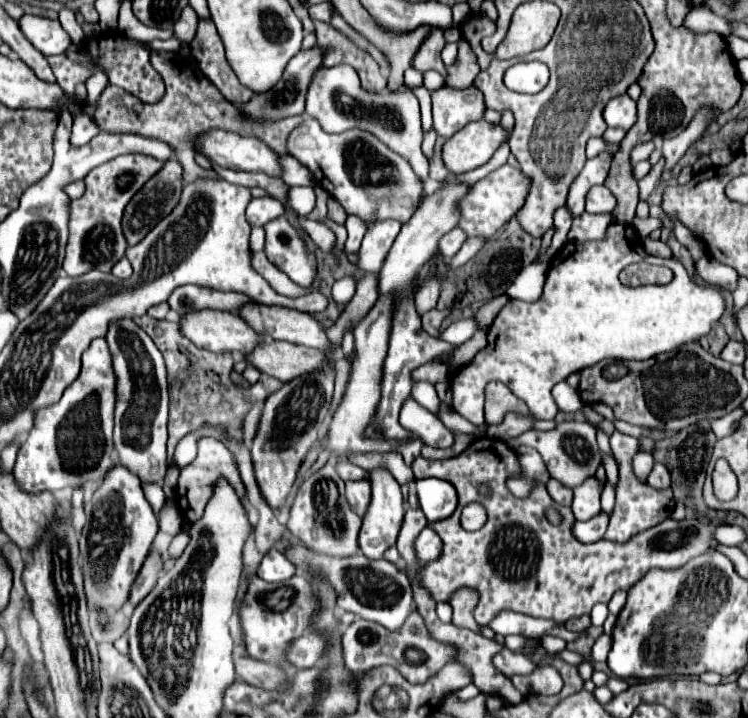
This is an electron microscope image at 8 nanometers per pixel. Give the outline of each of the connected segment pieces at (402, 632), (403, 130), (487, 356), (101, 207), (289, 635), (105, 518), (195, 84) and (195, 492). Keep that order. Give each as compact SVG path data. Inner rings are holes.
M413 611L409 621L405 621L403 629L399 629L397 633L387 631L385 627L381 627L373 621L365 621L365 619L353 621L347 627L347 631L343 633L343 659L345 659L345 667L353 675L369 673L371 669L375 669L379 665L387 665L387 661L399 661L393 667L409 683L425 683L445 663L453 661L453 649L443 649L443 645L437 645L437 641L431 641L429 633L425 633L421 615L417 611Z
M349 65L319 67L307 89L307 115L317 119L327 133L343 133L345 129L365 129L383 141L389 149L405 157L421 181L429 179L429 161L421 153L421 117L419 101L413 93L365 93L355 69Z
M611 223L611 227L607 229L607 237L603 241L587 241L581 245L569 245L567 241L551 259L541 299L537 303L509 299L509 303L501 309L501 313L495 317L493 325L487 331L489 345L483 351L479 351L469 365L457 371L457 377L453 377L451 381L453 409L473 425L483 425L483 389L489 381L501 381L514 395L525 401L535 419L555 419L559 409L551 395L551 389L559 381L567 379L571 373L581 371L609 357L643 361L709 335L711 327L723 317L727 307L721 289L713 285L697 285L677 259L647 255L641 239L635 237L635 234L637 232L630 224ZM635 261L665 265L673 271L675 279L669 285L625 287L619 283L619 273Z
M121 155L113 161L107 161L101 167L95 167L87 173L85 185L87 191L81 199L71 201L71 217L69 217L69 245L65 255L65 273L81 275L89 269L111 271L111 267L125 255L125 237L121 233L121 215L129 199L161 169L161 161L149 155Z
M245 575L245 579L247 593L239 605L239 627L247 655L289 669L289 665L285 665L287 643L309 627L309 609L313 609L313 601L309 601L309 581L299 575L285 583L267 583L257 575Z
M121 465L111 469L109 477L105 477L105 481L95 489L91 501L85 505L85 515L87 515L87 523L83 527L83 537L79 541L79 547L85 557L85 565L87 565L87 569L85 569L87 597L89 597L89 601L93 601L99 607L121 607L127 601L129 585L133 585L133 581L149 553L149 547L159 531L157 517L141 491L141 481L137 479L137 475Z
M151 53L150 62L153 69L163 77L165 81L165 95L157 103L143 103L137 97L129 95L121 87L109 85L103 95L101 103L97 105L93 113L93 121L103 133L137 133L143 137L155 137L161 139L177 149L177 161L183 167L183 179L193 181L197 177L217 177L215 171L205 171L195 163L195 141L197 137L213 131L213 129L225 129L225 131L237 131L237 133L251 133L259 139L263 139L277 155L289 155L287 151L287 139L295 127L303 123L303 117L287 117L285 121L277 121L277 125L269 125L269 129L249 129L249 125L241 125L237 121L237 107L229 105L225 97L217 91L217 87L209 79L197 79L191 71L187 59L181 53Z
M203 437L203 439L199 439L197 459L195 459L191 465L187 465L187 467L181 469L179 485L177 485L177 491L183 491L183 493L179 493L179 497L177 497L177 505L179 505L179 511L181 511L181 515L183 515L183 519L185 519L187 523L193 523L193 521L199 521L199 519L201 519L203 509L205 509L205 505L209 503L209 497L213 495L213 485L215 485L219 479L227 479L227 481L231 483L231 487L237 491L239 499L245 501L247 489L245 489L245 485L243 485L243 481L241 481L241 477L239 477L239 469L237 469L237 465L235 465L235 459L233 459L231 451L229 451L223 443L219 443L219 441L211 439L211 437Z

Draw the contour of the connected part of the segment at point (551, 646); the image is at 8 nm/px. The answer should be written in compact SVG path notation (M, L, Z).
M547 635L547 637L541 639L541 645L543 645L545 651L549 651L549 653L559 653L559 651L563 651L563 649L566 648L567 642L559 637Z

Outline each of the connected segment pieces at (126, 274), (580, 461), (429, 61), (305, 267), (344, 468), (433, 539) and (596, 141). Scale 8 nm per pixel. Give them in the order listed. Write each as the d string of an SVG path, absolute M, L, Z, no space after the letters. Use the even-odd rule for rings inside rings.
M123 257L123 259L113 267L113 271L111 271L111 273L113 273L115 277L119 277L119 279L129 279L129 277L131 277L131 273L133 273L129 259L127 259L127 257Z
M571 421L571 423L559 423L557 429L553 429L553 431L527 431L515 439L507 439L507 445L511 449L517 449L521 445L537 447L551 477L561 481L561 485L565 485L569 489L575 489L589 477L595 477L595 471L601 465L601 451L595 441L595 427L589 423Z
M431 27L429 35L425 37L425 41L421 43L421 47L417 49L415 57L413 57L413 67L421 73L433 69L439 71L441 75L445 75L445 65L441 61L441 49L445 47L445 37L443 31L437 27Z
M277 217L267 223L265 255L281 269L293 283L309 287L317 273L317 257L309 251L301 233L289 223L287 217Z
M339 463L337 465L337 473L345 479L345 481L353 481L353 479L365 479L367 477L367 481L369 481L369 473L365 471L365 469L361 469L361 467L357 467L357 465L353 465L353 463Z
M425 527L415 539L413 549L419 561L433 561L433 557L441 553L441 539L437 539L437 533L433 533L433 529Z
M591 137L589 141L587 141L587 157L589 159L593 159L593 157L597 157L599 153L611 153L611 157L615 157L615 153L619 151L619 145L613 145L613 143L607 143L605 139L601 139L601 137Z

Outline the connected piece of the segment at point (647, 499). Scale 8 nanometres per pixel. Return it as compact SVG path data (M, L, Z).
M615 431L611 435L611 451L613 451L615 461L619 465L619 483L617 483L615 509L609 515L609 527L607 527L607 533L603 535L603 539L611 541L611 543L627 543L637 533L647 531L647 529L659 525L661 521L665 521L675 509L675 497L673 497L671 489L653 489L635 477L633 457L635 457L635 453L641 451L641 443L635 437Z

